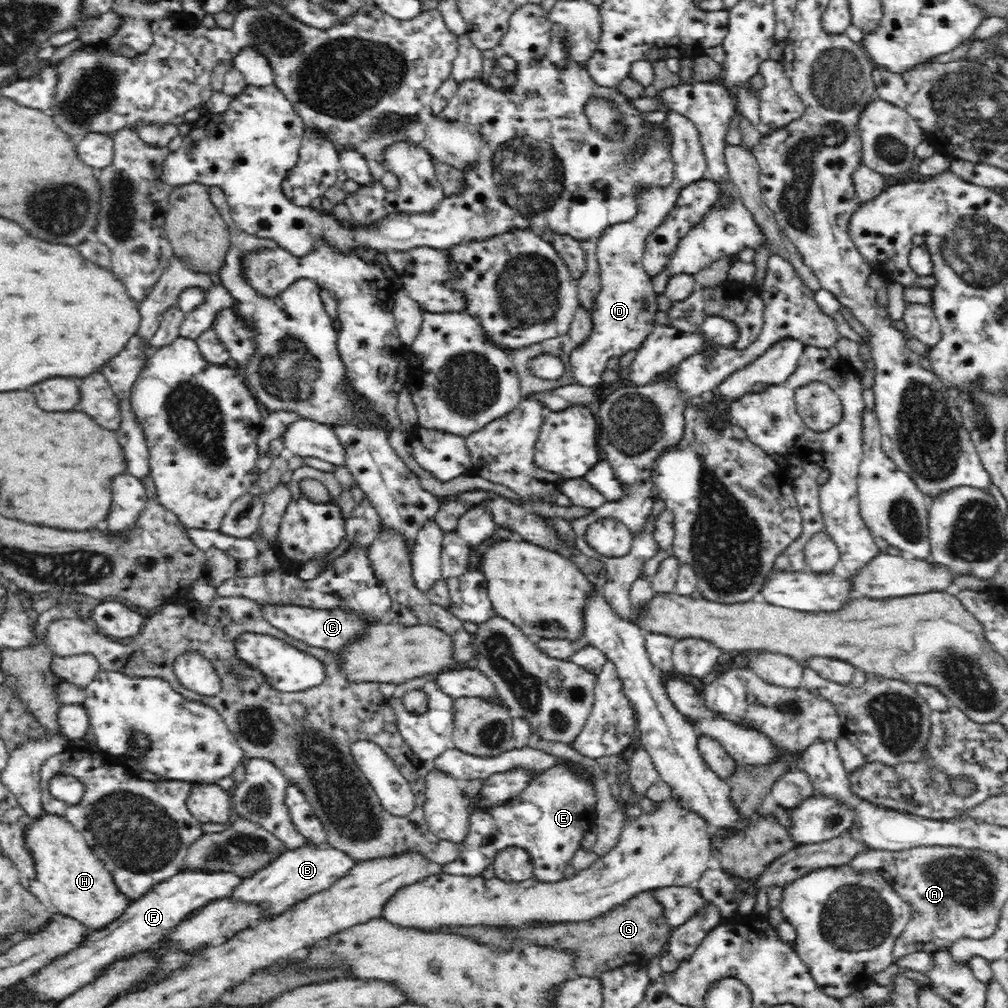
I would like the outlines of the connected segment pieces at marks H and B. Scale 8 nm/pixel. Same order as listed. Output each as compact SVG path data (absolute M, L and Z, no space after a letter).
M44 811L23 828L23 837L28 853L35 865L35 879L46 887L49 899L58 912L72 917L94 930L118 918L130 903L119 891L112 875L105 865L94 855L82 832L78 831L70 819L56 813Z
M308 841L305 845L296 850L284 851L269 866L246 877L230 897L236 901L240 899L240 901L264 903L268 905L272 916L276 916L287 911L294 903L332 886L359 864L350 854L330 844L321 847Z

